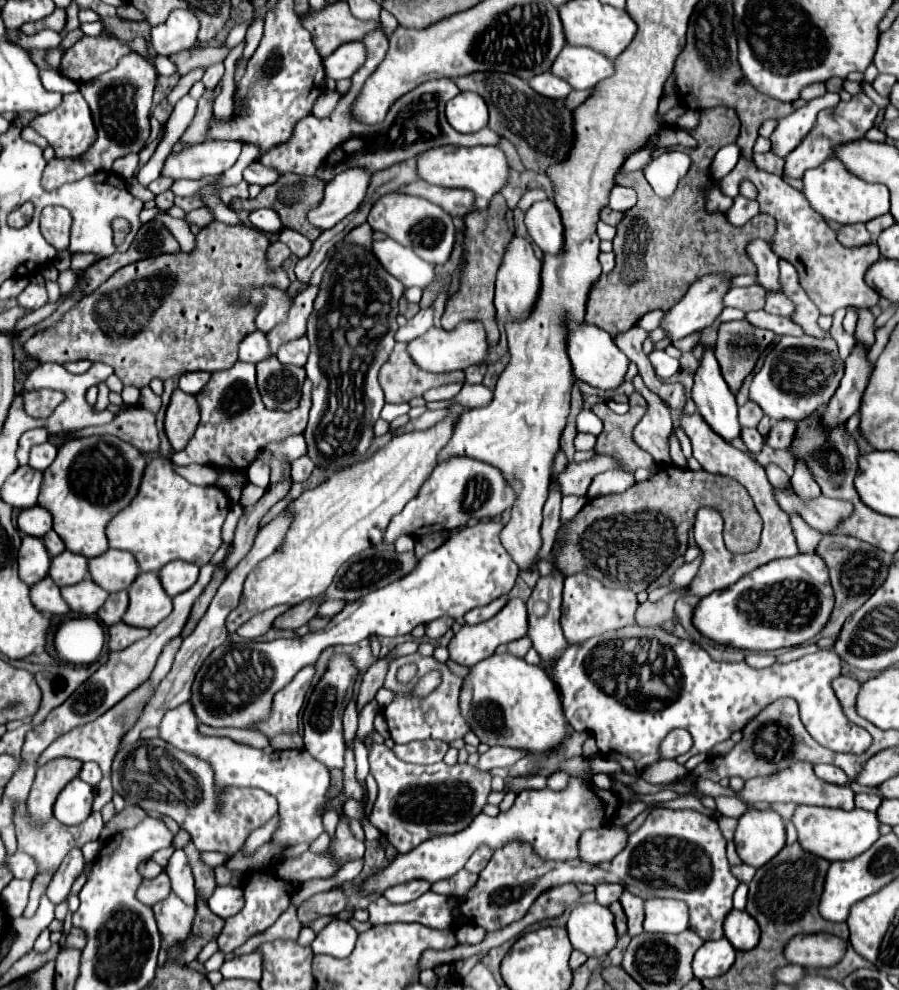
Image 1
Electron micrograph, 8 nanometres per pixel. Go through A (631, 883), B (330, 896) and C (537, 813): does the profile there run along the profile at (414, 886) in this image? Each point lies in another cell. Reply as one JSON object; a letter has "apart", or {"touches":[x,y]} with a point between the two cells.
{"A":{"touches":[406,902]},"B":"apart","C":{"touches":[407,881]}}

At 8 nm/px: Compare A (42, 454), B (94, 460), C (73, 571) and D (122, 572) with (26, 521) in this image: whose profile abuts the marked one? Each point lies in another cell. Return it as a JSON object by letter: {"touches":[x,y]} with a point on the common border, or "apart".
{"A":"apart","B":{"touches":[49,512]},"C":"apart","D":"apart"}

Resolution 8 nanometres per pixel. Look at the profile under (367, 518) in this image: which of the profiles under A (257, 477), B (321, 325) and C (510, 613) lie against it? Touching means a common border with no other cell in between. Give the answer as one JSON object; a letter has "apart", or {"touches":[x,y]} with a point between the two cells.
{"A":"apart","B":{"touches":[349,467]},"C":"apart"}

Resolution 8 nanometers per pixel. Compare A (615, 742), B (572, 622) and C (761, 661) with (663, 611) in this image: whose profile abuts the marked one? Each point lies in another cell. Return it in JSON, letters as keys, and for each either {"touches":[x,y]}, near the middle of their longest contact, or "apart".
{"A":{"touches":[648,626]},"B":{"touches":[634,614]},"C":"apart"}

